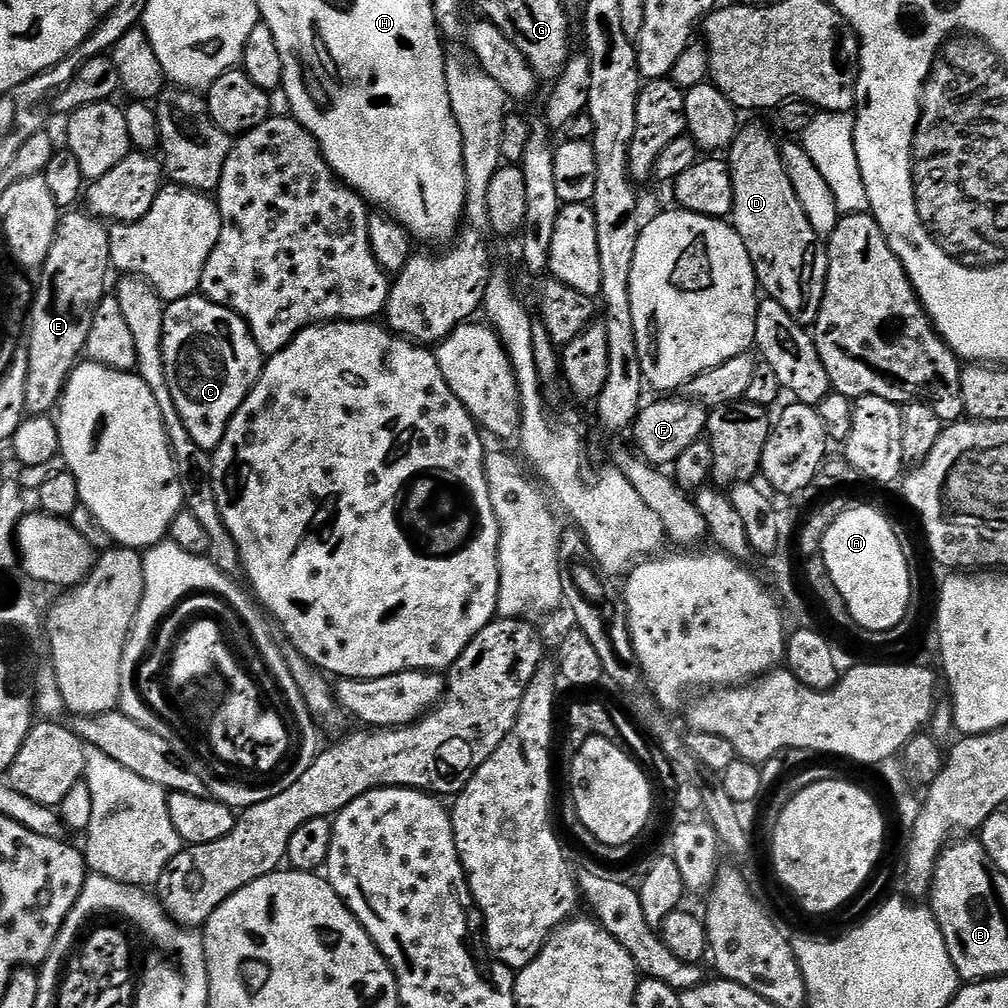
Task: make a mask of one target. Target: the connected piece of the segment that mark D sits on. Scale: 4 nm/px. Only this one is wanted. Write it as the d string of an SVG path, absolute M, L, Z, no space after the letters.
M748 124L739 129L732 139L732 147L727 149L728 169L734 182L734 206L730 223L736 233L744 239L750 262L756 271L756 283L765 297L776 300L788 311L794 322L805 326L815 325L820 313L820 303L824 297L824 283L828 273L828 250L823 239L816 235L814 226L806 218L806 210L790 186L790 174L786 174L784 160L780 157L781 145L760 124Z

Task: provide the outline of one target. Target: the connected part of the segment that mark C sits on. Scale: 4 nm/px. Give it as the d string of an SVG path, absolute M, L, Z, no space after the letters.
M203 294L173 300L164 309L162 354L166 362L166 382L170 382L174 406L178 406L178 414L182 422L186 422L186 430L190 430L190 438L194 438L198 446L216 449L226 434L232 416L242 406L253 386L259 382L266 363L258 342L254 342L248 321L243 320L233 308L207 300Z

